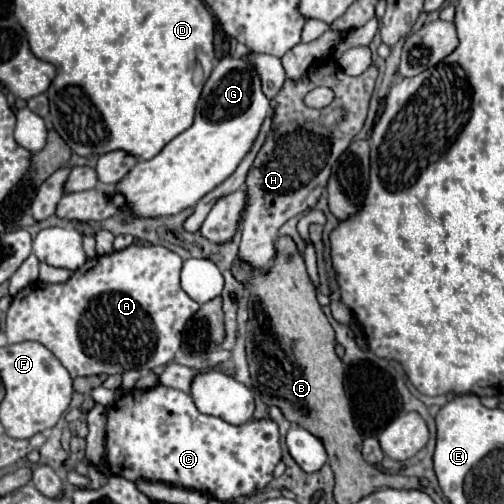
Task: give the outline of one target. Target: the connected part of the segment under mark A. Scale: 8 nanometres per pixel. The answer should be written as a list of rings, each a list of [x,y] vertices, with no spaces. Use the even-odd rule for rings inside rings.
[[[132,244],[120,252],[98,256],[86,260],[72,278],[64,284],[34,282],[22,288],[6,312],[6,338],[10,344],[36,340],[44,344],[62,366],[76,376],[96,376],[96,374],[122,374],[128,370],[152,370],[168,364],[182,342],[184,324],[200,308],[180,286],[182,258],[164,246],[142,246]]]

